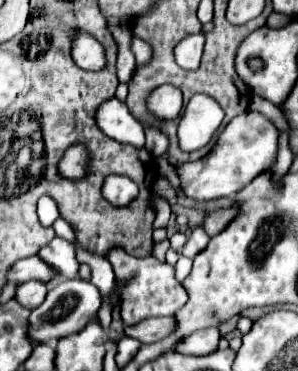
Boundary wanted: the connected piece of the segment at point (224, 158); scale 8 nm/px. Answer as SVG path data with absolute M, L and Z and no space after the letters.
M245 112L229 122L229 126L221 132L221 138L205 158L195 162L183 162L177 166L181 192L185 198L191 198L195 202L235 196L253 180L253 176L269 168L275 162L275 156L277 156L277 128L261 114Z

